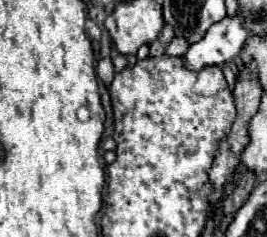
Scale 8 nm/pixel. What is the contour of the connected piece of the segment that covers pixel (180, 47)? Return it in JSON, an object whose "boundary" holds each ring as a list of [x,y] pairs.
{"boundary":[[[174,37],[172,43],[166,47],[166,53],[172,53],[174,57],[176,55],[184,55],[188,51],[188,47],[190,47],[190,43],[188,43],[186,37]]]}

